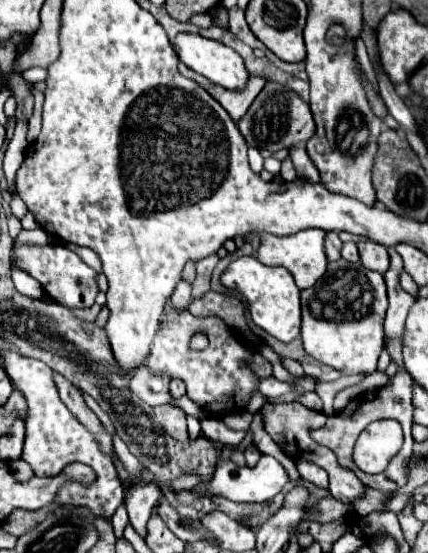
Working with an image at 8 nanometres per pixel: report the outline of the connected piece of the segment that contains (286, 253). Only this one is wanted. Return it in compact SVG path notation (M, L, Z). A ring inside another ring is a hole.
M310 228L306 232L298 232L294 236L284 236L284 238L262 234L262 246L258 248L256 258L266 266L284 266L292 274L296 286L300 290L306 290L310 286L314 286L316 280L326 272L328 260L326 260L324 248L322 248L324 236L326 236L326 232L318 232L316 228Z

